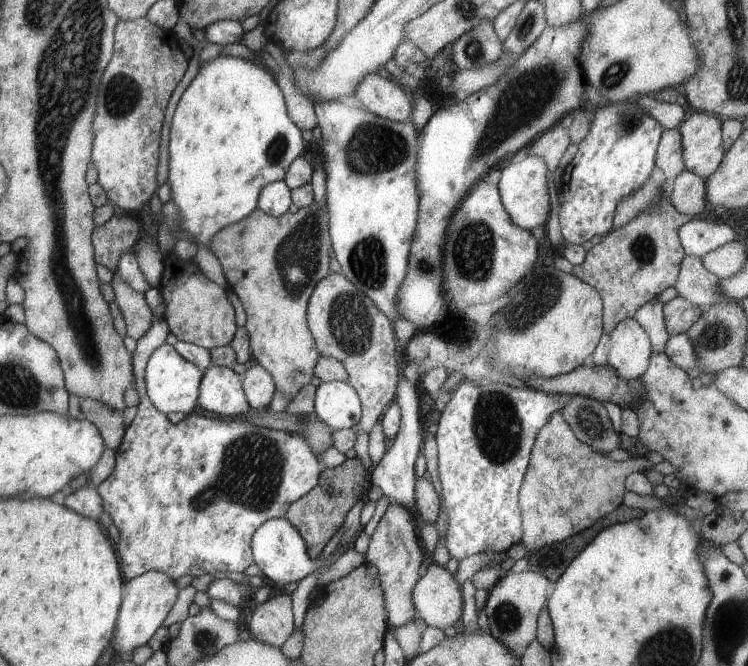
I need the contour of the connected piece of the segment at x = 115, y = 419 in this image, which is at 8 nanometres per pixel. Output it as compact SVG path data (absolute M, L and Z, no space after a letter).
M90 397L81 401L80 408L86 419L103 430L104 442L107 442L108 448L118 450L127 428L124 424L123 412L117 412L116 409Z

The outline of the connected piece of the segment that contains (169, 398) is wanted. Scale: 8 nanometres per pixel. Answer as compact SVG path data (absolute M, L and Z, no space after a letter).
M164 343L150 357L145 371L145 384L152 404L164 414L182 412L189 415L199 400L199 386L206 371L185 359L174 346Z

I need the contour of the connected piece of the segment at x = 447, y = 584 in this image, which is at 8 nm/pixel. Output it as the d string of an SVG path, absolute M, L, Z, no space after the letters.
M438 564L430 565L414 585L413 603L427 626L440 630L461 620L464 606L458 581Z

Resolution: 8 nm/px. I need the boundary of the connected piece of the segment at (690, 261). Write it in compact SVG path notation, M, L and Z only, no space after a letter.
M687 255L674 287L680 296L704 309L720 301L732 301L719 289L719 280L703 265L701 257Z

